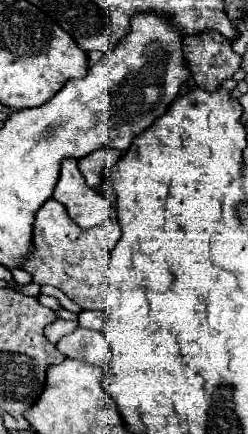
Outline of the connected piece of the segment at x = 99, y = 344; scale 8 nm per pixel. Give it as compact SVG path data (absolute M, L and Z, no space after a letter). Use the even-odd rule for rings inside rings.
M78 327L74 333L64 335L56 347L60 347L60 353L70 359L82 359L100 367L108 367L110 363L110 349L102 333L82 329Z

